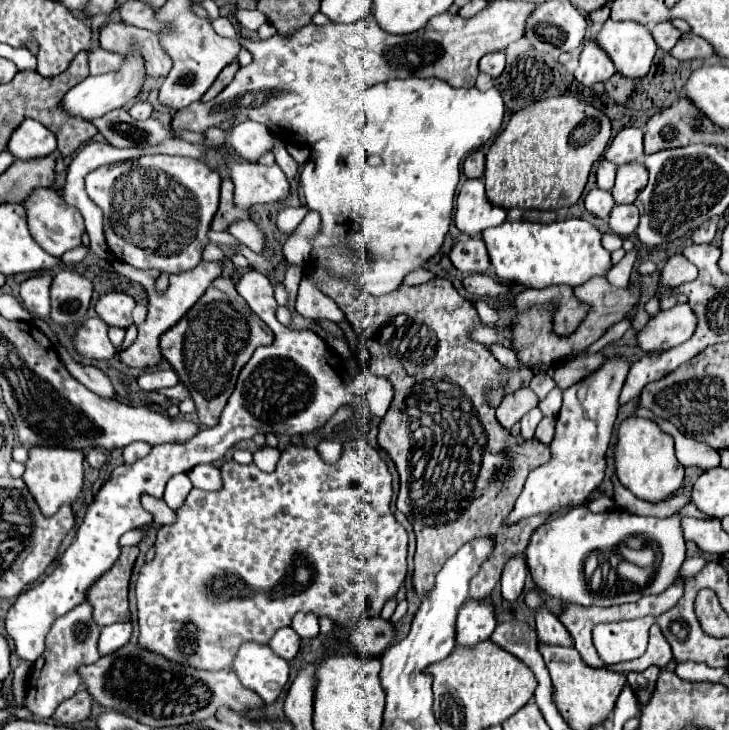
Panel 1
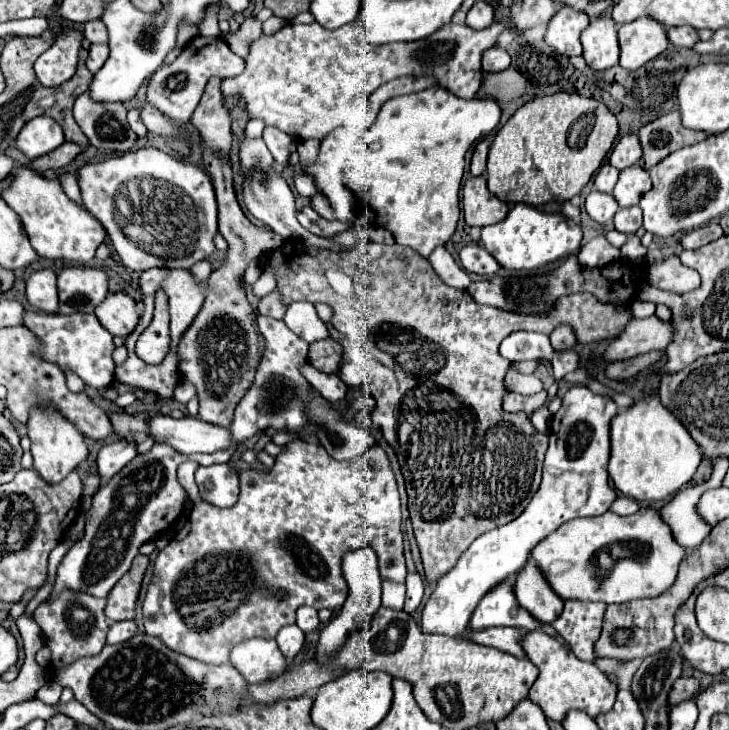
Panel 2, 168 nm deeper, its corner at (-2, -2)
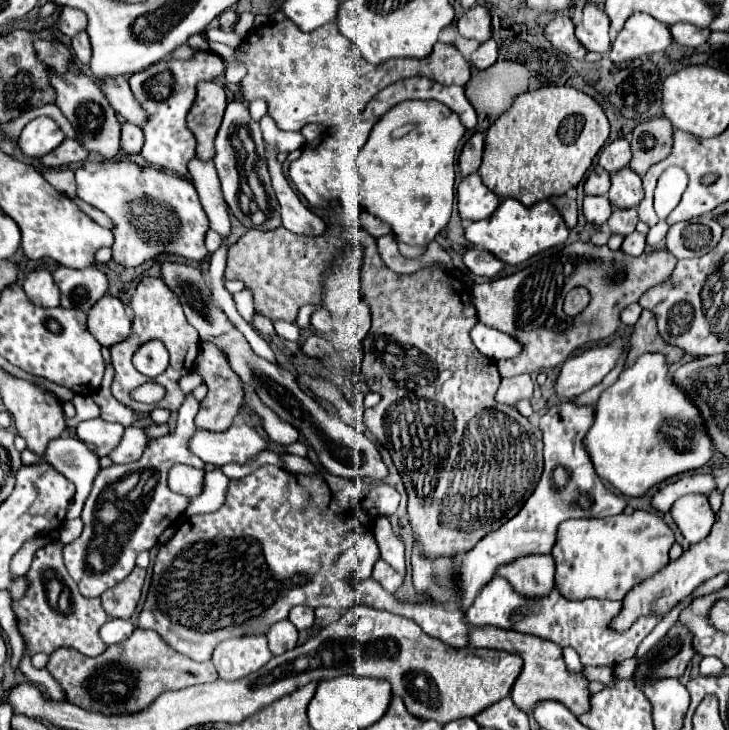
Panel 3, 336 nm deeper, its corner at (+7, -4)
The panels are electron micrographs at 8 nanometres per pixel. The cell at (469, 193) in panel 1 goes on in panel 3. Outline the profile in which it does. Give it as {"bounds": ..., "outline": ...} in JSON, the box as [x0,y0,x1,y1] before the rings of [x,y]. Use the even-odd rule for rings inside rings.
{"bounds":[457,174,499,222],"outline":[[[479,174],[463,178],[457,186],[457,210],[461,220],[479,222],[489,218],[499,206],[499,198],[481,182]]]}

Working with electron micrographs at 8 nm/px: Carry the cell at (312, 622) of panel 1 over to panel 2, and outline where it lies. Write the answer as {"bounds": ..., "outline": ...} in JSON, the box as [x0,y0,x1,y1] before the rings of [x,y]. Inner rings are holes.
{"bounds":[296,606,320,632],"outline":[[[300,606],[296,612],[296,624],[304,630],[304,632],[312,632],[318,628],[320,620],[318,620],[318,610],[312,606]]]}

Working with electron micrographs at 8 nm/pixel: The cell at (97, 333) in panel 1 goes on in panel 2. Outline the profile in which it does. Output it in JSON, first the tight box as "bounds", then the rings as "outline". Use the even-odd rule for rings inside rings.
{"bounds":[22,310,114,388],"outline":[[[24,310],[22,326],[26,326],[40,342],[40,358],[58,364],[64,372],[72,370],[92,388],[108,388],[114,382],[114,362],[112,362],[112,334],[108,334],[94,314],[46,314]]]}

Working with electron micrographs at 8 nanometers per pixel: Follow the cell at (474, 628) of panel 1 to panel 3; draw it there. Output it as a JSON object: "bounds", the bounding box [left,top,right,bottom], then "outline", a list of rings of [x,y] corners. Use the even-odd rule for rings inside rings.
{"bounds":[465,576,657,666],"outline":[[[495,576],[479,594],[477,600],[471,604],[469,612],[465,612],[465,618],[469,626],[473,628],[483,628],[483,626],[495,626],[503,630],[515,630],[515,632],[525,632],[533,636],[547,638],[559,646],[571,646],[583,666],[615,666],[623,662],[625,658],[631,658],[641,644],[641,640],[655,628],[657,618],[647,616],[639,618],[627,632],[613,632],[609,628],[609,622],[615,614],[619,614],[621,602],[611,602],[611,600],[567,600],[563,598],[555,588],[547,598],[523,598],[515,594],[515,590],[509,586],[507,580],[501,576]]]}

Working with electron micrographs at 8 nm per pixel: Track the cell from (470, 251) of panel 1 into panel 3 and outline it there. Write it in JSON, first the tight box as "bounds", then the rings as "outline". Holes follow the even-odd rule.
{"bounds":[463,248,503,278],"outline":[[[469,248],[463,254],[463,264],[469,268],[469,272],[473,272],[475,276],[485,276],[485,278],[493,278],[501,268],[503,262],[497,260],[495,256],[491,256],[485,250],[477,250],[477,248]]]}

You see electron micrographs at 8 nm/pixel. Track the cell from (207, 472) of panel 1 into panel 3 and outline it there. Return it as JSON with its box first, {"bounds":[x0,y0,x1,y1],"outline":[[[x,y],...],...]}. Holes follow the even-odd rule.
{"bounds":[185,470,229,518],"outline":[[[209,470],[205,472],[203,480],[203,492],[199,496],[189,498],[189,508],[185,508],[185,518],[191,518],[195,514],[209,514],[217,512],[227,496],[229,488],[229,478],[221,470]]]}

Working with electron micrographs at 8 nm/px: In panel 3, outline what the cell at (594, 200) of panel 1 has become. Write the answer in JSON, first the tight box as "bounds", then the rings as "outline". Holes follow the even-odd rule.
{"bounds":[583,196,613,226],"outline":[[[585,196],[583,198],[583,214],[587,218],[587,222],[595,224],[595,226],[603,226],[609,216],[611,216],[613,208],[611,202],[607,200],[607,196]]]}

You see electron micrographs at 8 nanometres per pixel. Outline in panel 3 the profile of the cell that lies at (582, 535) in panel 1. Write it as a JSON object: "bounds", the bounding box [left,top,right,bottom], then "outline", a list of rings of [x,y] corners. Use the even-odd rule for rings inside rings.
{"bounds":[551,510,673,600],"outline":[[[635,510],[629,516],[617,514],[609,518],[565,520],[557,528],[557,544],[551,550],[551,556],[555,560],[555,588],[569,600],[623,600],[635,584],[653,576],[669,562],[669,550],[673,542],[673,530],[663,522],[661,516],[647,510]]]}

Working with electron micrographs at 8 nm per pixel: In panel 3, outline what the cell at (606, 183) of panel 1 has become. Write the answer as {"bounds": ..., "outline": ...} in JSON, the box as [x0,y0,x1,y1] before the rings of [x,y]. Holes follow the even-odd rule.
{"bounds":[583,166,611,196],"outline":[[[595,166],[595,168],[589,172],[589,176],[587,176],[585,184],[583,184],[585,194],[605,196],[605,194],[607,194],[607,190],[609,190],[609,176],[611,176],[611,174],[609,174],[609,172],[605,172],[605,168]]]}

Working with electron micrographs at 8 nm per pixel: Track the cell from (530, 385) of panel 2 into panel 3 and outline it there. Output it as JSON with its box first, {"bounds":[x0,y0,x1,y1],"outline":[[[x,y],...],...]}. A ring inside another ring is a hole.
{"bounds":[471,242,677,378],"outline":[[[575,242],[541,252],[535,256],[535,262],[511,276],[475,284],[471,290],[471,300],[479,322],[501,330],[525,344],[525,352],[521,352],[517,358],[497,362],[501,378],[519,376],[525,372],[533,374],[559,366],[569,358],[573,350],[591,342],[591,338],[595,342],[613,336],[621,324],[621,310],[633,302],[639,302],[639,298],[649,288],[669,280],[675,262],[677,258],[667,250],[641,254],[635,258],[621,250],[613,252],[607,246]],[[575,286],[585,286],[591,292],[591,302],[577,316],[577,320],[565,316],[561,308],[565,294]]]}

